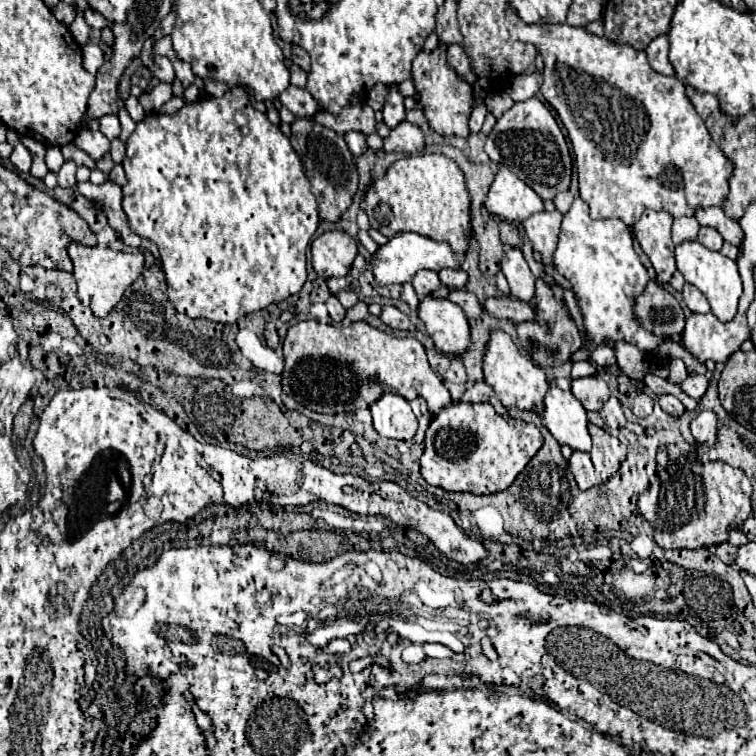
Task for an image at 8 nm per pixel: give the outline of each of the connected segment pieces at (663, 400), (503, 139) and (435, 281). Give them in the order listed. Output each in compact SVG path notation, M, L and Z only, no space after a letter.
M661 395L659 397L659 405L661 405L661 409L665 413L671 413L671 415L681 415L685 411L683 403L677 397L673 397L673 395Z
M535 97L515 103L497 119L493 131L487 135L485 153L491 161L505 165L519 175L519 179L523 179L529 187L535 187L535 193L541 199L553 199L559 191L569 189L571 155L565 137L551 111Z
M417 271L417 273L415 273L415 279L413 279L411 283L413 283L415 293L417 293L419 297L423 297L423 295L427 295L427 293L433 293L433 291L437 291L437 289L441 287L439 277L437 277L435 271Z

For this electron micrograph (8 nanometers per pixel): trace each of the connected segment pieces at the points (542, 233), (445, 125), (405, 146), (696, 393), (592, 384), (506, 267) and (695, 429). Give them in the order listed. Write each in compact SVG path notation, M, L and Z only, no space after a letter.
M541 211L523 221L523 229L535 251L543 255L543 265L553 265L553 253L557 247L557 235L563 215L555 211Z
M439 43L431 53L421 51L413 61L411 79L429 127L445 137L469 137L469 117L473 111L471 103L475 101L473 87L447 63L447 45Z
M403 121L399 123L395 129L391 129L389 137L383 139L383 151L391 153L391 151L403 151L403 153L417 153L421 151L425 145L423 133L419 127Z
M689 375L683 383L681 383L681 389L689 395L689 397L693 397L693 399L701 399L703 397L703 393L707 391L707 379L705 379L705 375Z
M595 375L573 379L571 387L573 387L573 395L583 403L587 411L599 411L603 403L609 399L607 383Z
M517 247L507 249L501 259L501 269L509 281L511 295L515 295L521 301L531 303L531 299L535 295L535 277L531 273L521 249L517 249Z
M701 409L697 417L691 421L691 433L697 443L715 443L715 433L717 433L717 417L713 411Z

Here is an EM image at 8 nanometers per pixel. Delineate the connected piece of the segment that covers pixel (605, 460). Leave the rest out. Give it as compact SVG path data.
M589 423L589 435L593 439L593 449L573 451L569 459L569 471L573 473L579 489L583 491L609 479L627 455L625 445L621 445L619 439L611 437L601 427Z

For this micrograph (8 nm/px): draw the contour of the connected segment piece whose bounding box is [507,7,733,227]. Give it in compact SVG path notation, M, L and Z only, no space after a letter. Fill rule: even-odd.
M509 7L507 29L513 39L535 45L537 53L543 57L545 81L541 93L557 111L569 133L579 173L579 193L589 205L593 219L617 217L633 227L645 209L683 217L695 215L697 207L723 207L733 163L719 151L719 145L711 139L703 119L699 119L699 113L691 107L683 81L655 73L645 51L611 43L607 37L597 37L585 27L571 27L567 23L527 25L519 19L517 11Z

